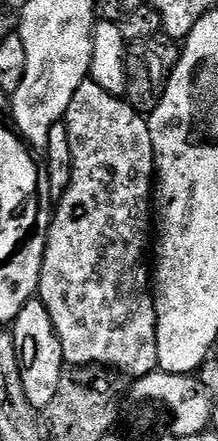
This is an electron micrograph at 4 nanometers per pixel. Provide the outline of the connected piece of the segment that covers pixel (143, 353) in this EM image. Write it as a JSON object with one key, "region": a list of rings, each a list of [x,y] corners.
{"region":[[[89,79],[78,87],[68,108],[66,124],[72,152],[72,178],[70,187],[59,198],[56,214],[54,211],[50,217],[38,297],[50,311],[69,366],[103,365],[119,369],[132,379],[145,377],[158,369],[156,299],[150,284],[156,156],[148,117],[123,96],[111,94]]]}

